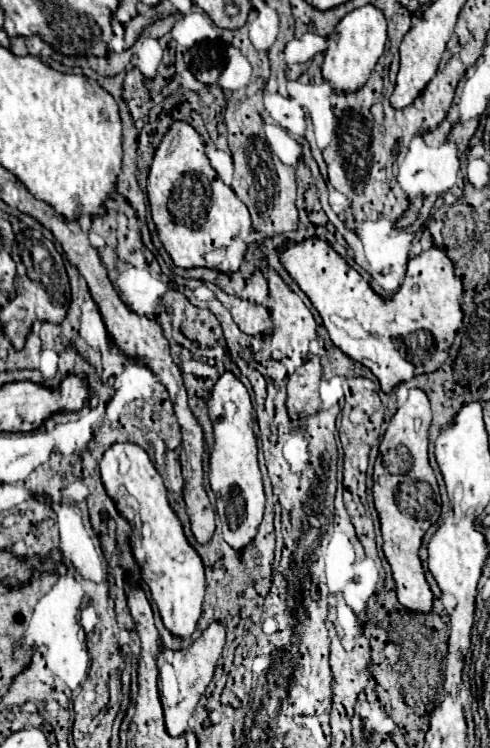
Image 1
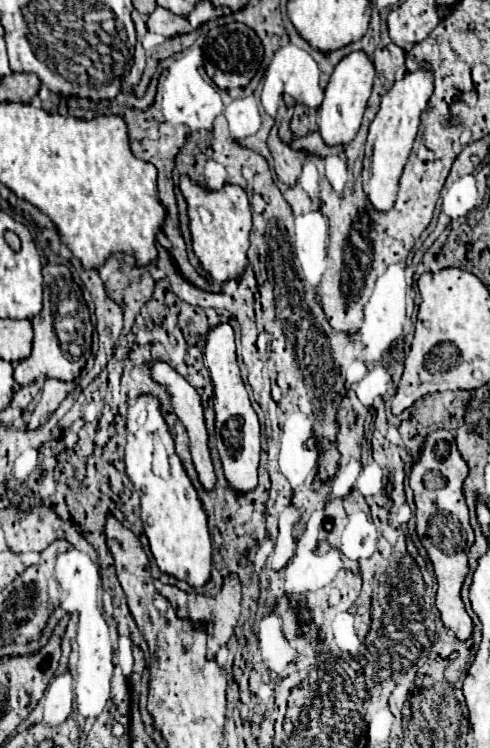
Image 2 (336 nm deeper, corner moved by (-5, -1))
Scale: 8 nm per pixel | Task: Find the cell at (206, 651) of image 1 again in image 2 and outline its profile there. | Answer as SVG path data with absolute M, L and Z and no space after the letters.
M235 573L227 575L219 595L215 595L215 597L207 597L207 595L201 595L201 593L185 593L185 591L177 589L175 585L163 585L159 589L159 593L171 601L171 605L175 607L179 617L187 617L187 619L207 623L207 627L209 627L207 629L207 637L209 637L207 639L207 655L209 655L209 659L213 659L215 653L219 651L219 647L223 647L229 641L229 637L233 635L233 629L235 629L237 619L239 619L239 611L241 611L241 583L239 583L239 577Z

